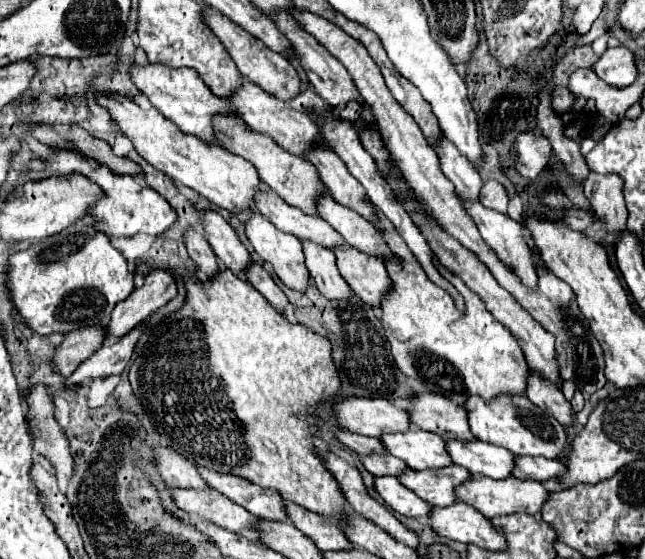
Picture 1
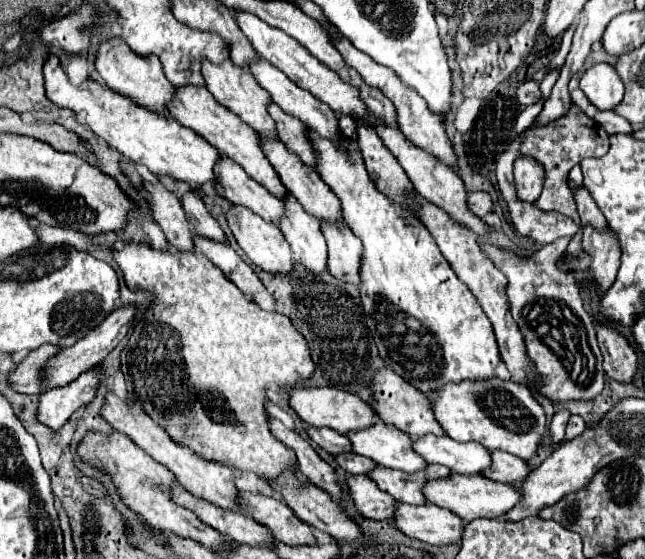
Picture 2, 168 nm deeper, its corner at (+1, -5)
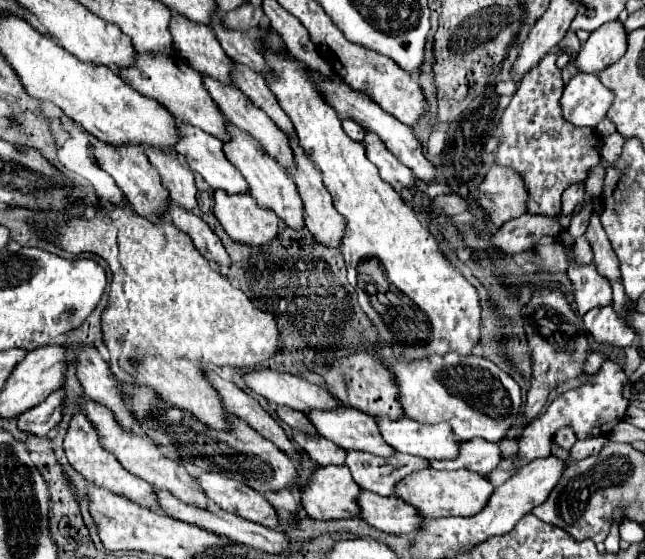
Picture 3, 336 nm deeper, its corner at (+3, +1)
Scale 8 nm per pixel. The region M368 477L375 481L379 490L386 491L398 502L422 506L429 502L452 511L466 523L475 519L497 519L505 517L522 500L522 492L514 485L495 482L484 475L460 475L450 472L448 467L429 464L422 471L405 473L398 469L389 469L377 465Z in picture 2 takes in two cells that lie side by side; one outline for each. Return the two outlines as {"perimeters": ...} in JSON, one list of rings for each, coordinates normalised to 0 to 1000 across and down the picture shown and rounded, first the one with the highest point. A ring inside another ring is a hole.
{"perimeters":[[[[665,830],[654,837],[654,843],[642,846],[584,832],[571,846],[571,853],[581,860],[588,877],[598,878],[614,896],[654,905],[662,900],[660,887],[656,884],[660,864],[690,857],[698,846],[695,835],[678,830]]],[[[699,844],[690,857],[660,864],[656,884],[662,898],[701,914],[722,936],[736,928],[771,928],[783,925],[809,894],[809,880],[797,868],[767,862],[750,850],[713,850]]]]}

